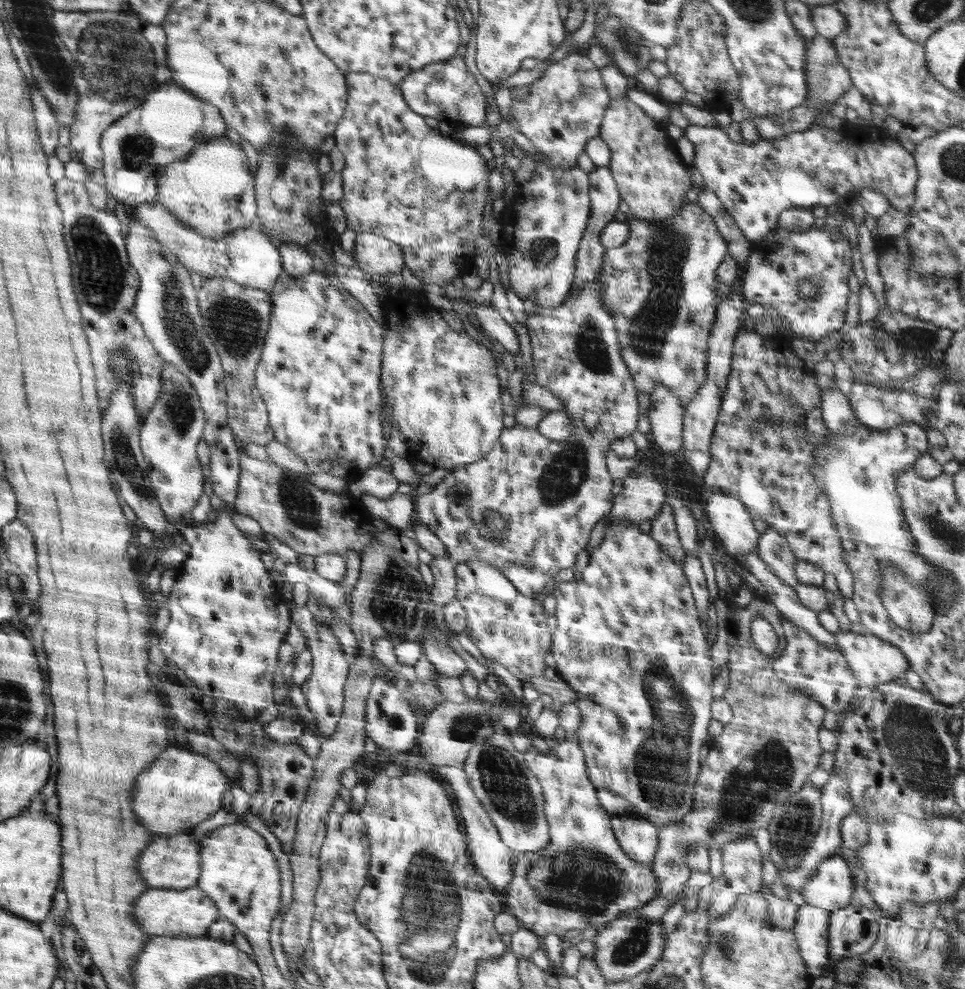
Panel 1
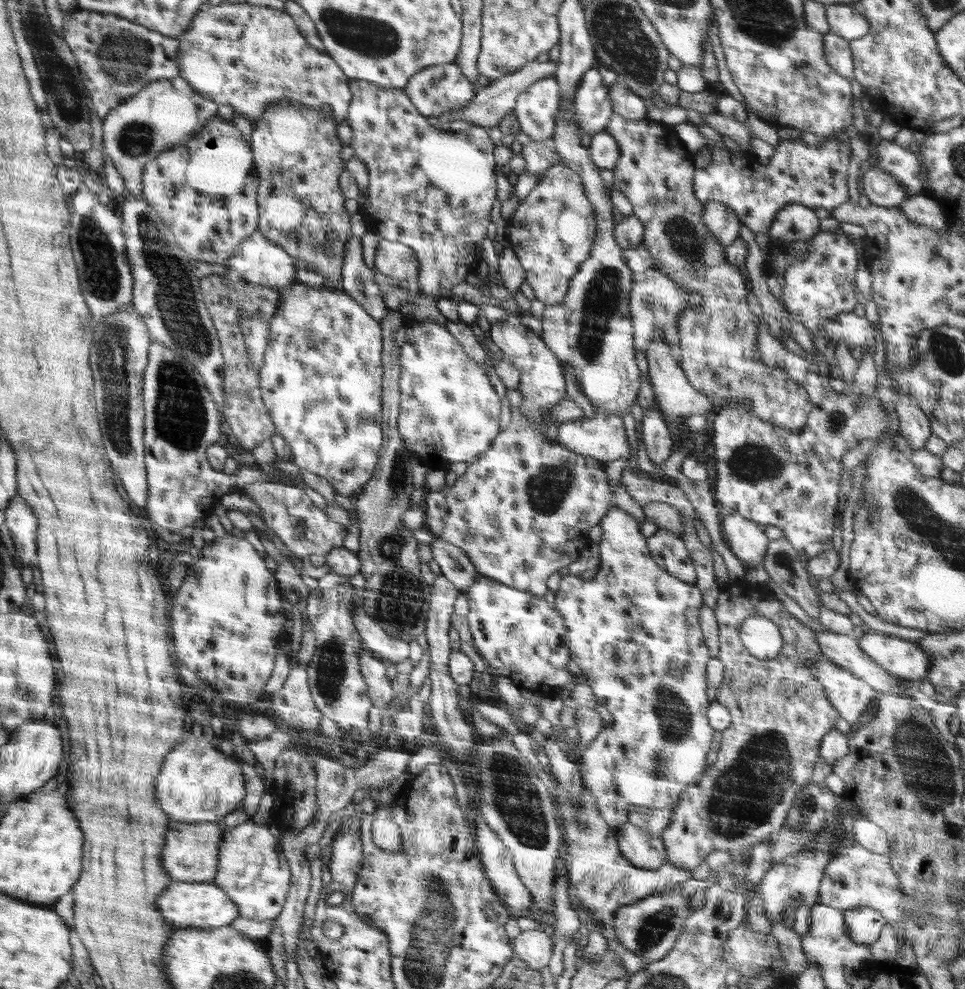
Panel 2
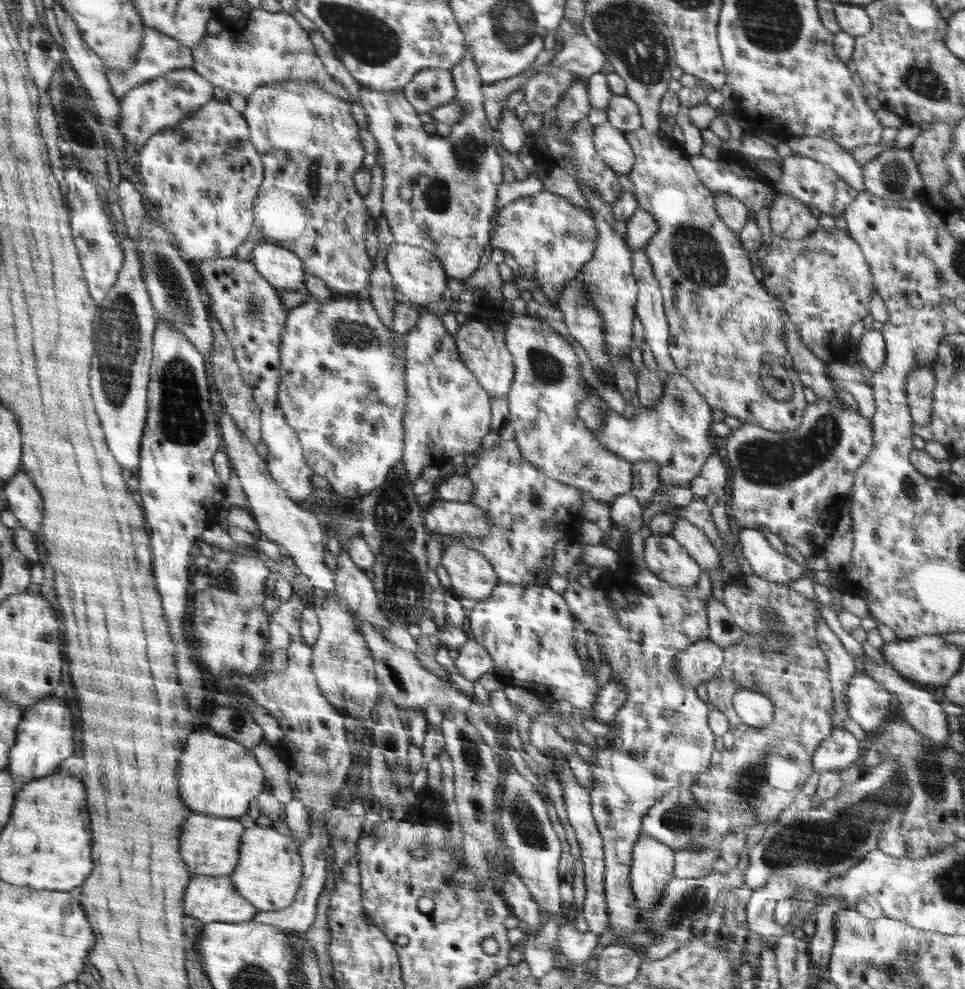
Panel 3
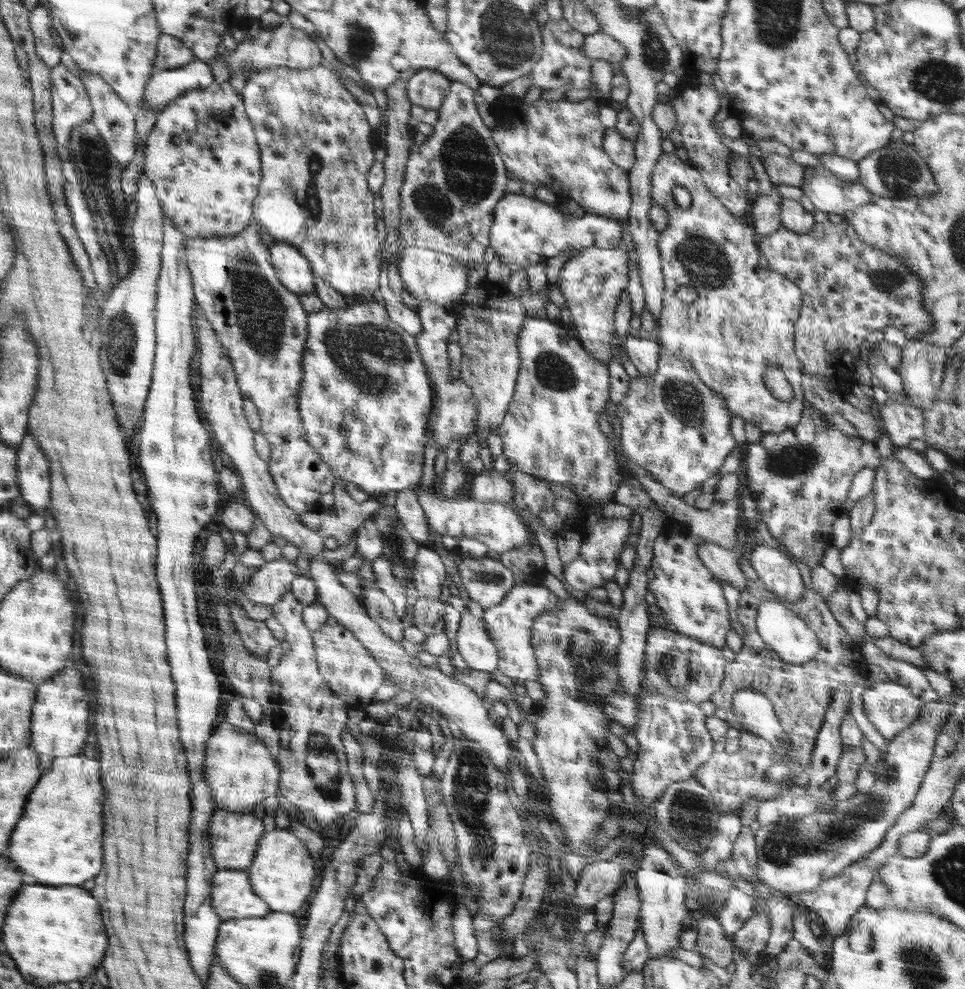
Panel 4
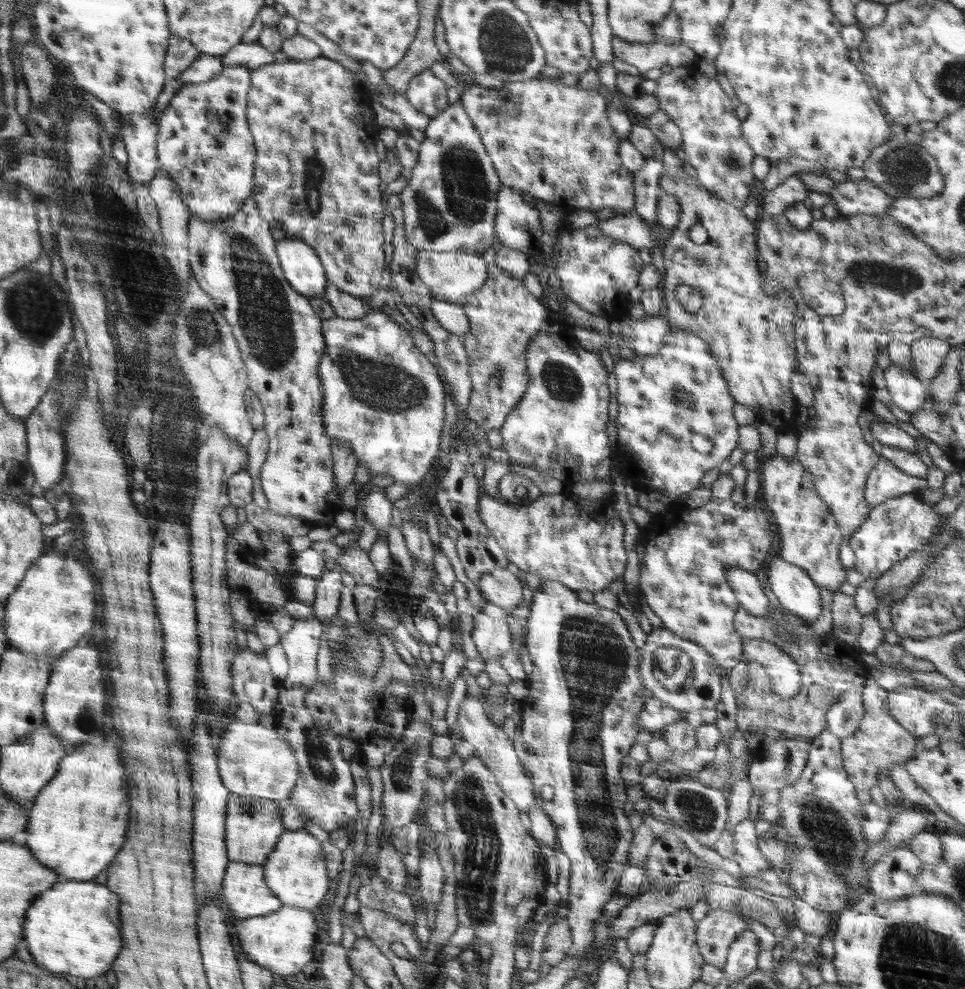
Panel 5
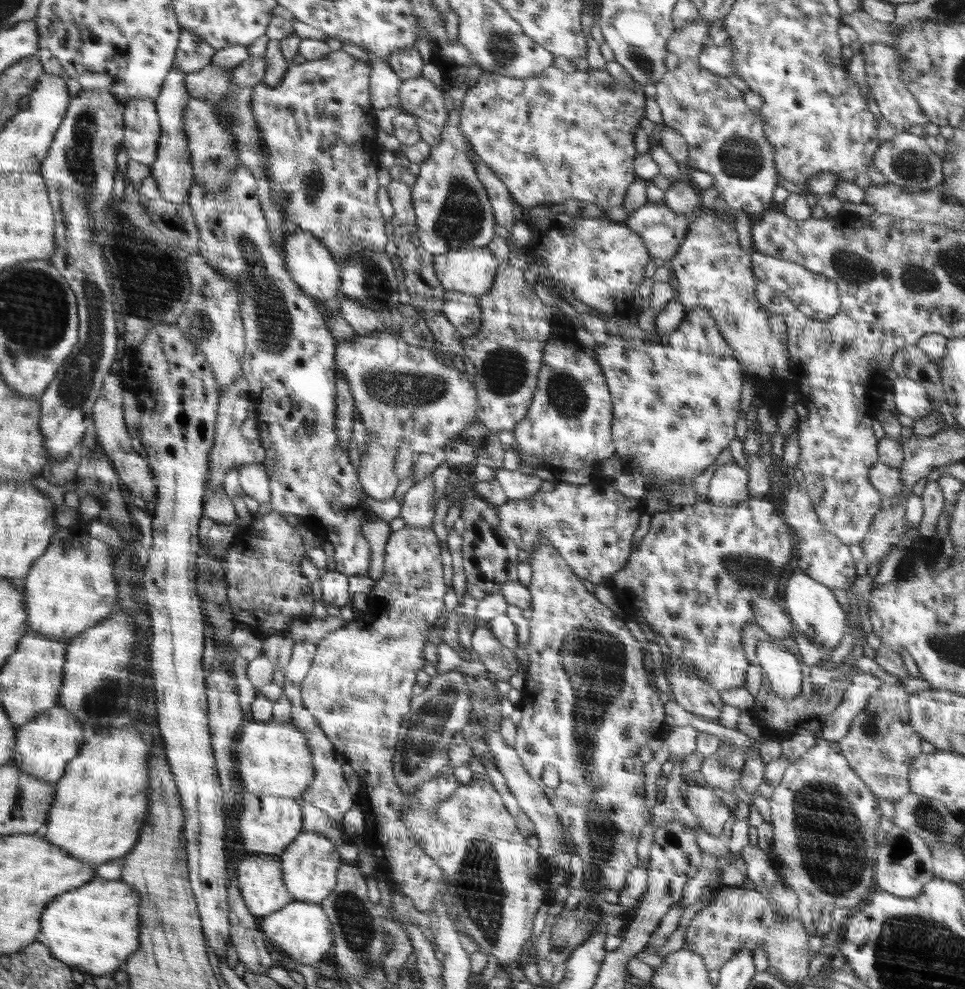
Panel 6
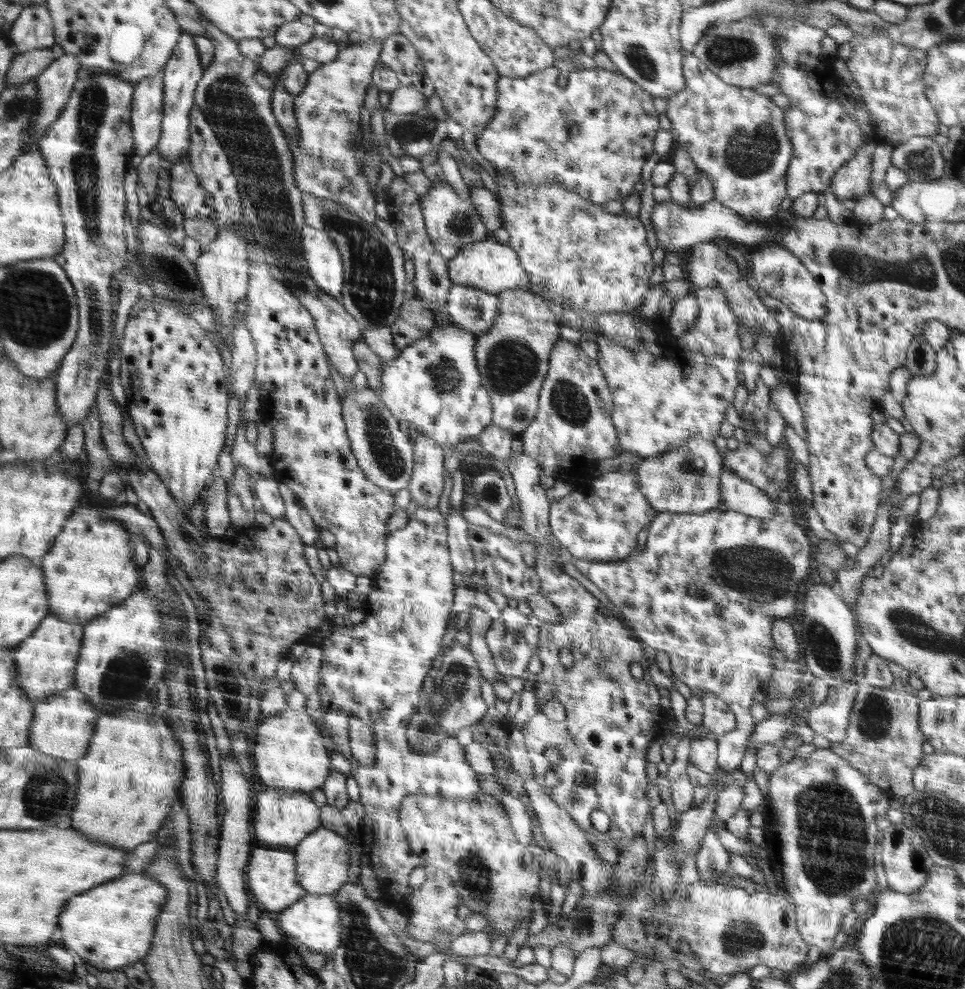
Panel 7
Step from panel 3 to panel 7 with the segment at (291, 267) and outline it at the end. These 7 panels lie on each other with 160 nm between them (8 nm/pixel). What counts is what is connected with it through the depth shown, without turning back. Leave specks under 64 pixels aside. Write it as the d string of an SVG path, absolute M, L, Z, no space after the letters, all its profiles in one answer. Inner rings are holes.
M305 225L301 230L305 261L310 268L314 283L326 294L340 300L344 286L342 255L335 242L317 228Z

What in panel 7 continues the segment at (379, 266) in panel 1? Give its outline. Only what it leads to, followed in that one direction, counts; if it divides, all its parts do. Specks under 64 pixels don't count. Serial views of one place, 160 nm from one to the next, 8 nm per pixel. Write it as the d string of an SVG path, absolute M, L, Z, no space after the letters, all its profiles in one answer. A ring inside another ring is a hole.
M492 236L465 246L451 257L448 263L448 275L453 285L465 285L492 294L506 289L530 288L530 282L522 269L517 252L510 245L498 243Z

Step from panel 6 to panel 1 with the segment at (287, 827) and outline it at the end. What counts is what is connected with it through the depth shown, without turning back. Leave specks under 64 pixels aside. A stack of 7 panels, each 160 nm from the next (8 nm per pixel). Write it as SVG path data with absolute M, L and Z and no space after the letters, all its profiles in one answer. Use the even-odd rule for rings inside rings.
M190 831L180 835L158 835L142 852L137 870L150 889L194 887L201 874L201 843L190 837Z

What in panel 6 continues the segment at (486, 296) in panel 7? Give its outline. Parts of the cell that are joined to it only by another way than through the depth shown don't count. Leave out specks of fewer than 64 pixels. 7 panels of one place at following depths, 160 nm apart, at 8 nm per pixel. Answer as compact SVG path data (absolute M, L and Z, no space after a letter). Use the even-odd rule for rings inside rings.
M474 298L474 302L446 300L442 312L463 337L471 337L478 332L481 321L481 308L477 298Z

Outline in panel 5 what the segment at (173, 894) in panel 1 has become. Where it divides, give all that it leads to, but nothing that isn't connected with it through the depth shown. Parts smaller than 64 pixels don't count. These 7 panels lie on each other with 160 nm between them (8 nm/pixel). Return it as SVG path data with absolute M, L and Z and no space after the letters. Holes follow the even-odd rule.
M246 862L228 863L222 898L236 920L276 913L283 906L264 882L263 865Z

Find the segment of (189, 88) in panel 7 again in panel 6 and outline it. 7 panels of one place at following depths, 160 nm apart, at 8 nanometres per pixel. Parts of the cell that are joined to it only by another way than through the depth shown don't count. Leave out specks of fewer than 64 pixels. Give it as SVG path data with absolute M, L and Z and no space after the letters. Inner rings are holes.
M179 68L170 70L161 94L155 100L155 107L161 123L161 136L158 140L156 161L152 166L151 176L158 183L158 190L162 199L174 204L183 204L189 201L193 179L193 159L190 158L189 136L185 132L185 108L189 102L189 91L185 87L185 74Z

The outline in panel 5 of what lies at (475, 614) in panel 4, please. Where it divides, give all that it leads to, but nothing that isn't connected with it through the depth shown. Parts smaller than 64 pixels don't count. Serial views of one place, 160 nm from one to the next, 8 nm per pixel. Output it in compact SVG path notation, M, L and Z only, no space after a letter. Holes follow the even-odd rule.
M482 613L474 616L474 623L472 642L484 663L498 660L512 648L510 627L505 619L492 618Z

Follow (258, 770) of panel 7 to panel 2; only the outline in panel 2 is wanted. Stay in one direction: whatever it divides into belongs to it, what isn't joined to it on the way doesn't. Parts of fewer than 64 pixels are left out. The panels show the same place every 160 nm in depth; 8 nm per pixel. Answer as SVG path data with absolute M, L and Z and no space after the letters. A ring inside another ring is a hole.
M192 733L166 757L156 784L157 805L169 814L170 822L186 824L222 819L234 808L242 808L240 802L247 792L238 760L226 757L203 735L195 737Z

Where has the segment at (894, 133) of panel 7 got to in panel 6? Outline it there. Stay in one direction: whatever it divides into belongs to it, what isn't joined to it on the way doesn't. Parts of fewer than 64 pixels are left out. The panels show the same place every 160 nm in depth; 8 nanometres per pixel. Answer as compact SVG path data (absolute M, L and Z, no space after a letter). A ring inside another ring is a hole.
M863 43L861 53L864 54L866 80L876 104L882 116L896 128L897 133L907 133L905 130L909 126L923 127L924 124L929 123L929 118L901 79L901 70L899 70L901 56L899 56L899 52L884 43Z

